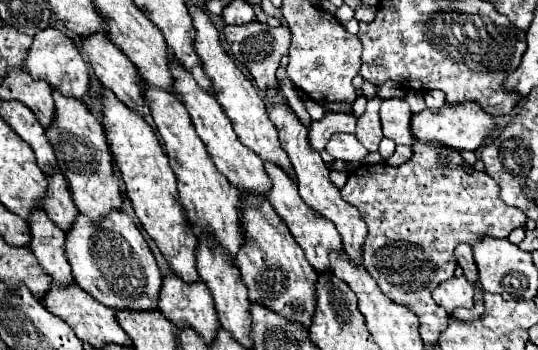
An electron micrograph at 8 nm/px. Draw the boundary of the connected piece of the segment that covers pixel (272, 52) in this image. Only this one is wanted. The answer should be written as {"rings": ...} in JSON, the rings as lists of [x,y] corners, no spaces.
{"rings":[[[250,22],[250,24],[242,24],[242,26],[226,26],[224,36],[230,46],[232,56],[248,68],[248,72],[256,80],[256,86],[262,92],[266,92],[268,88],[276,88],[276,70],[280,66],[282,56],[288,54],[288,46],[290,46],[290,38],[292,38],[288,26],[280,24],[278,28],[272,28],[268,24]]]}

